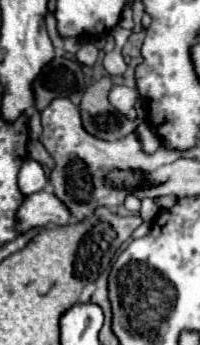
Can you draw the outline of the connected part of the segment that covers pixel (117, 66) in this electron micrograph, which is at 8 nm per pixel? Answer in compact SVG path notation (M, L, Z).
M116 50L110 52L110 54L104 58L104 66L106 66L106 70L108 70L110 74L114 74L114 76L124 74L124 70L126 70L126 64L124 64L124 60L118 56Z

